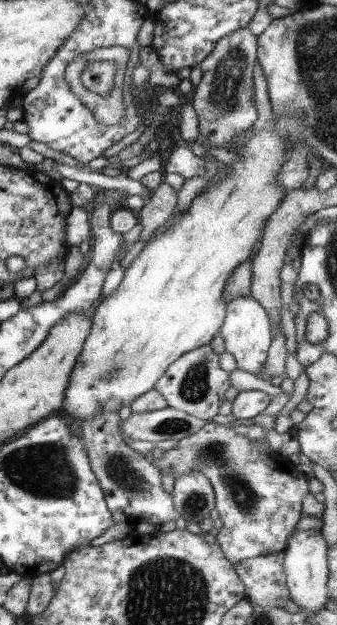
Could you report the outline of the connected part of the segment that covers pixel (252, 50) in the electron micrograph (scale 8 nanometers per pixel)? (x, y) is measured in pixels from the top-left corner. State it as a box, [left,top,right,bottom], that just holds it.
[187,27,258,147]

